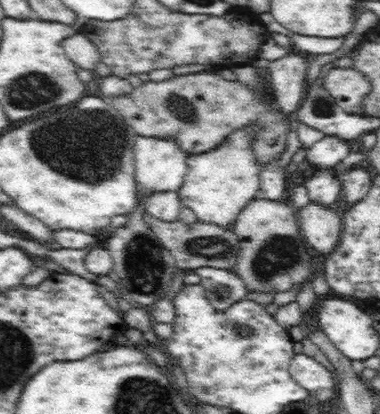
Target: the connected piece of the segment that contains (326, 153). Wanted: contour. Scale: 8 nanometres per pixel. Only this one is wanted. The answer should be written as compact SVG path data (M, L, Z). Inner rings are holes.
M325 135L321 141L307 150L306 156L309 162L316 166L316 170L322 170L339 166L350 152L352 152L350 141L338 135Z

